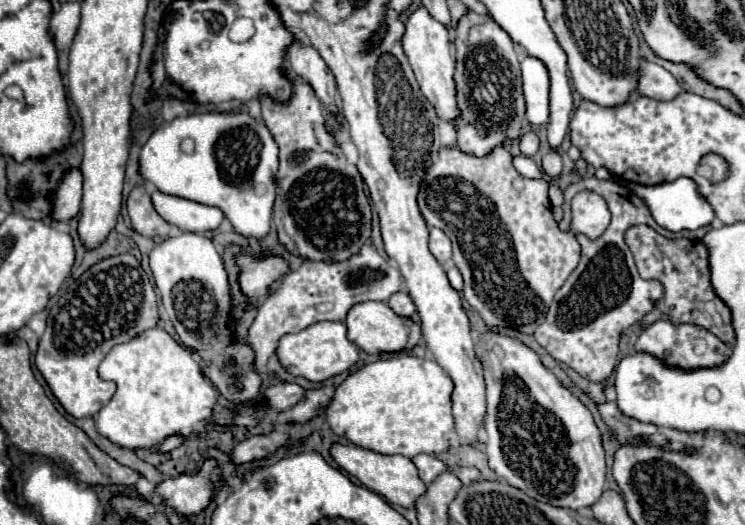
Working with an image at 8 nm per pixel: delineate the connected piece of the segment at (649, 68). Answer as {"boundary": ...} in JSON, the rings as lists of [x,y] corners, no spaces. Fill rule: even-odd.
{"boundary":[[[640,62],[640,84],[636,88],[640,96],[650,96],[656,100],[672,100],[676,94],[682,92],[678,82],[670,72],[660,68],[658,64]]]}

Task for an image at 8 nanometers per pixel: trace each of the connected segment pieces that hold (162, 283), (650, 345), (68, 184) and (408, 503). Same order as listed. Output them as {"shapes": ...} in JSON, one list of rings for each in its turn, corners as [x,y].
{"shapes":[[[[184,232],[176,238],[166,238],[160,244],[156,244],[154,250],[150,252],[150,270],[154,274],[156,286],[162,296],[162,304],[174,324],[176,334],[180,336],[180,340],[186,348],[196,350],[196,354],[208,364],[208,368],[204,368],[204,374],[218,388],[218,392],[224,398],[232,400],[236,406],[246,406],[246,404],[260,400],[260,376],[256,370],[252,370],[254,354],[252,354],[250,346],[246,346],[246,344],[232,346],[230,344],[232,330],[228,328],[228,310],[230,310],[228,276],[226,276],[222,258],[220,258],[218,250],[214,248],[212,240],[206,238],[204,234],[196,234],[196,232]]],[[[668,318],[656,320],[650,324],[634,346],[638,352],[654,354],[658,360],[662,360],[666,366],[680,366],[680,368],[712,368],[720,366],[726,358],[726,344],[720,342],[714,334],[700,326],[692,324],[674,324]]],[[[74,168],[64,174],[54,194],[52,220],[62,222],[62,220],[74,218],[80,210],[80,200],[82,200],[82,174],[78,168]]],[[[332,444],[330,456],[336,460],[340,468],[344,468],[348,474],[356,476],[366,488],[386,498],[390,504],[398,504],[404,508],[412,508],[414,500],[424,494],[426,484],[418,478],[416,466],[406,456],[384,456],[368,448],[360,448],[354,444]]]]}

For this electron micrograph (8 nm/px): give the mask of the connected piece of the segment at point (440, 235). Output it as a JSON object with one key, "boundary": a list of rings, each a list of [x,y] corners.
{"boundary":[[[430,228],[430,252],[436,256],[440,264],[448,262],[452,256],[450,240],[448,236],[444,236],[444,232],[440,232],[440,228]]]}

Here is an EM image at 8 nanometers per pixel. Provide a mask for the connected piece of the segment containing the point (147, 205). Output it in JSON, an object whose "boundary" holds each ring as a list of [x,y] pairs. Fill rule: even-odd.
{"boundary":[[[136,186],[128,196],[128,216],[138,234],[148,238],[166,238],[170,224],[154,210],[144,186]]]}

